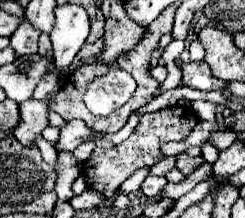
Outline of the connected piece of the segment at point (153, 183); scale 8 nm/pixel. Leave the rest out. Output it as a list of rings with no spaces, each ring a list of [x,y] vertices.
[[[147,175],[147,179],[141,183],[141,193],[151,199],[151,197],[157,197],[159,191],[161,191],[165,185],[167,185],[167,179],[165,179],[165,177]]]

